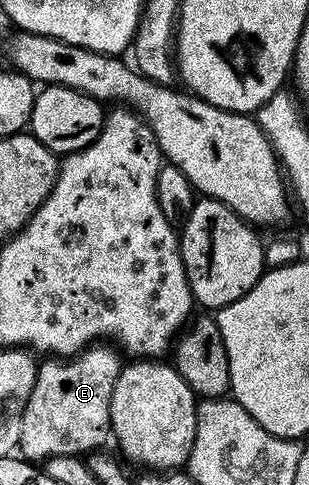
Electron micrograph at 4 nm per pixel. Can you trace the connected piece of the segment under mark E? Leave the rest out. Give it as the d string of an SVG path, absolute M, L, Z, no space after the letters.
M94 342L76 356L42 359L37 366L31 398L27 398L27 406L23 410L19 430L20 455L29 462L44 462L59 456L84 457L104 449L105 443L111 440L111 390L115 390L122 367L122 353L109 342Z

